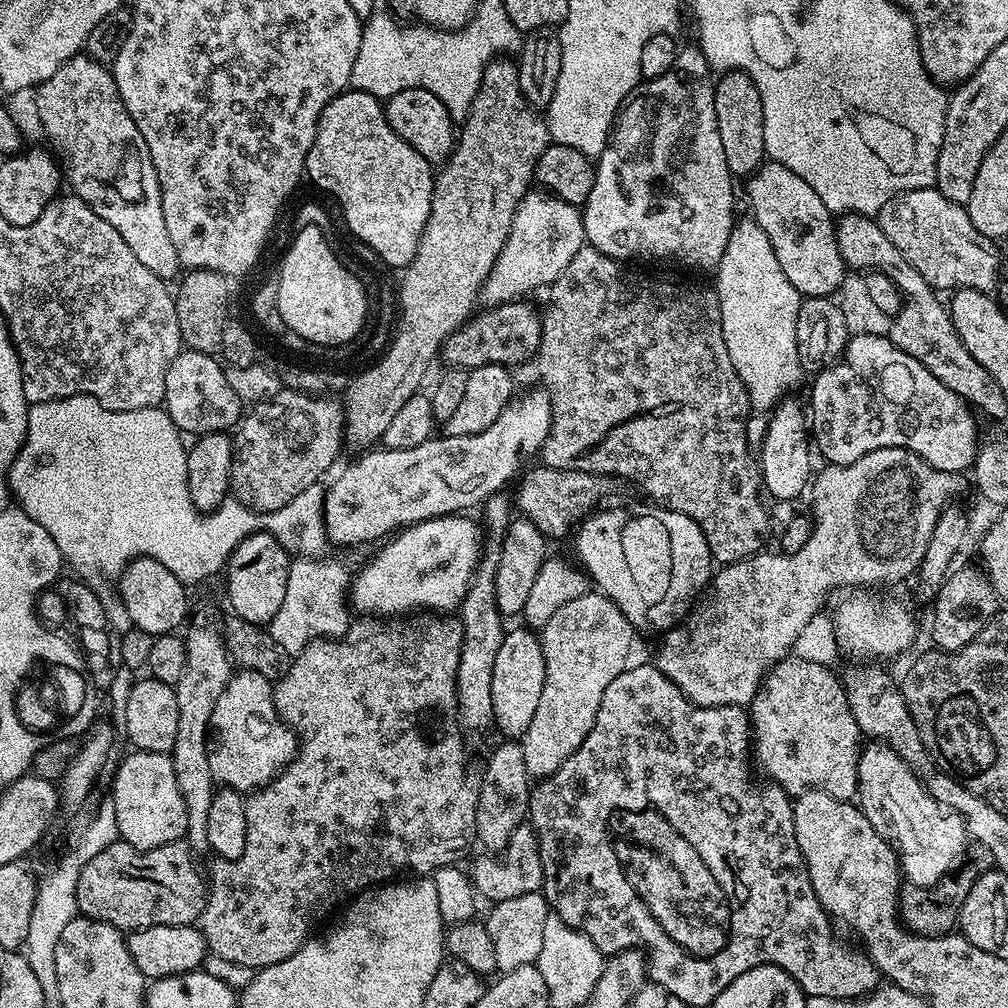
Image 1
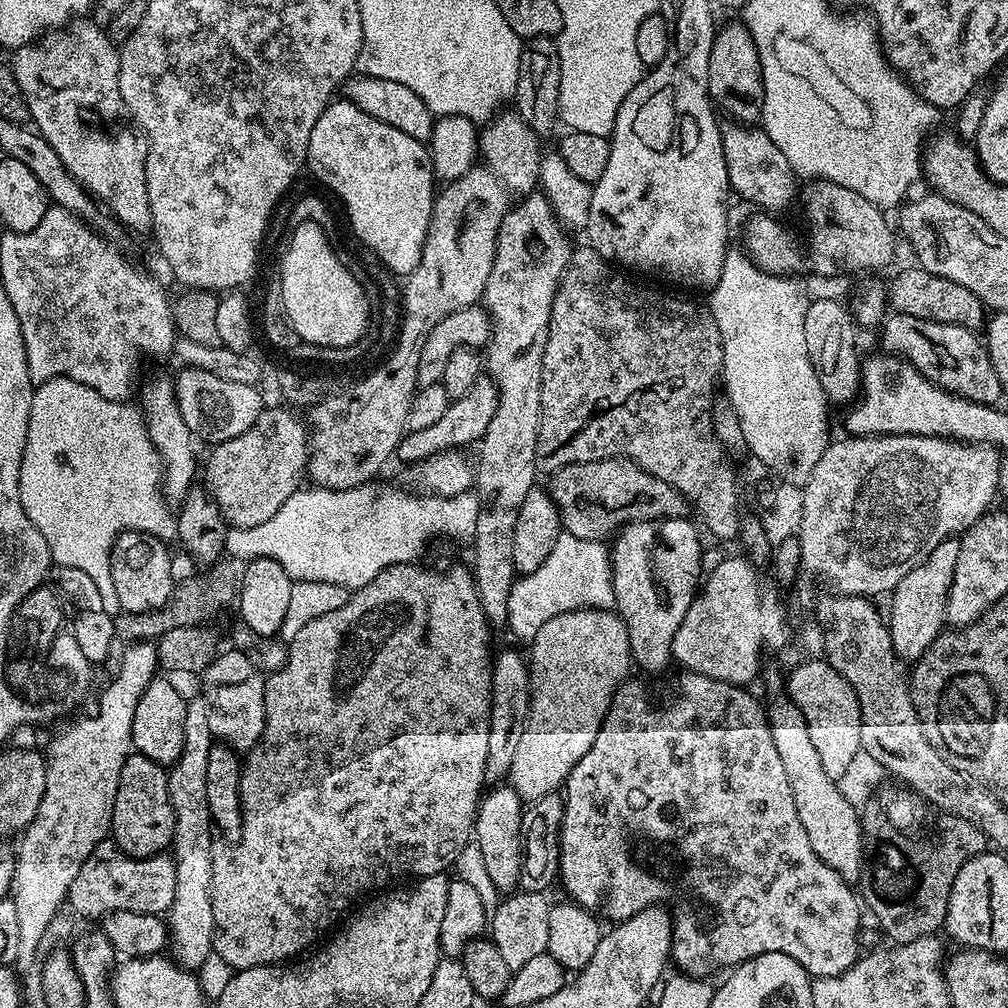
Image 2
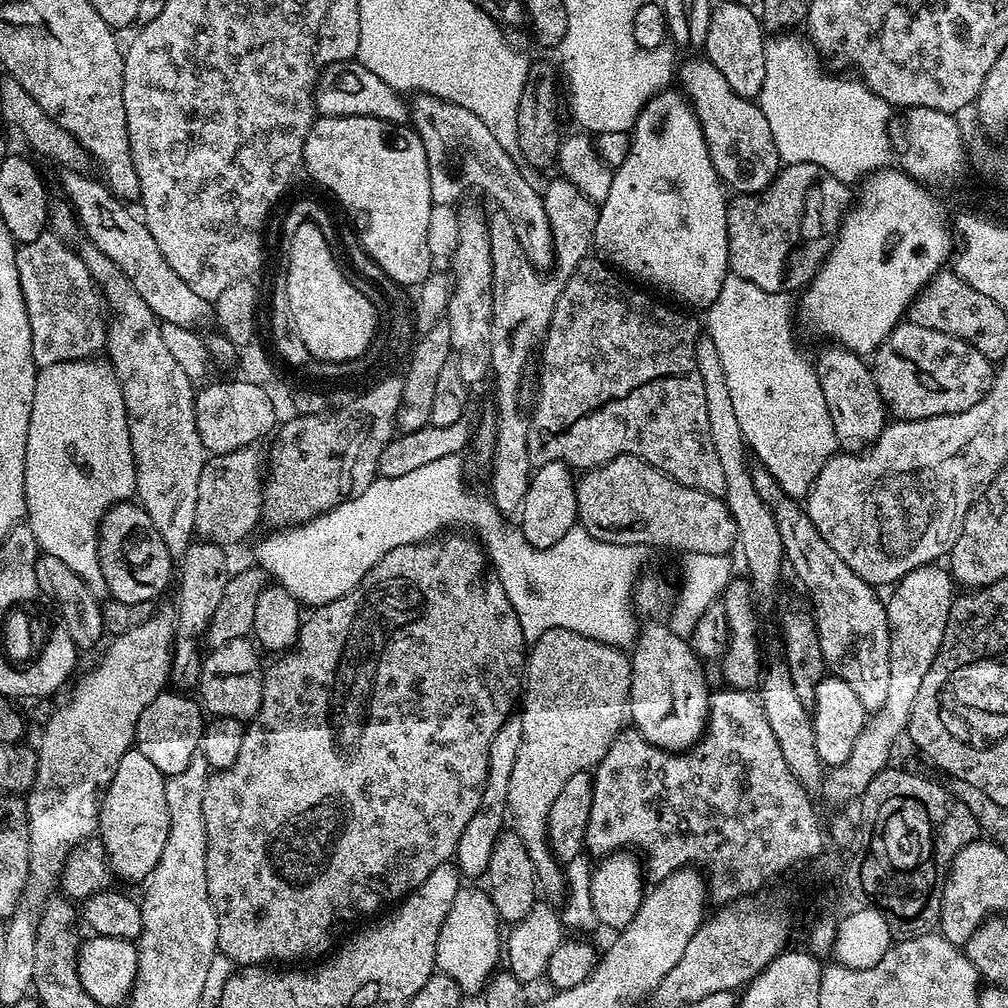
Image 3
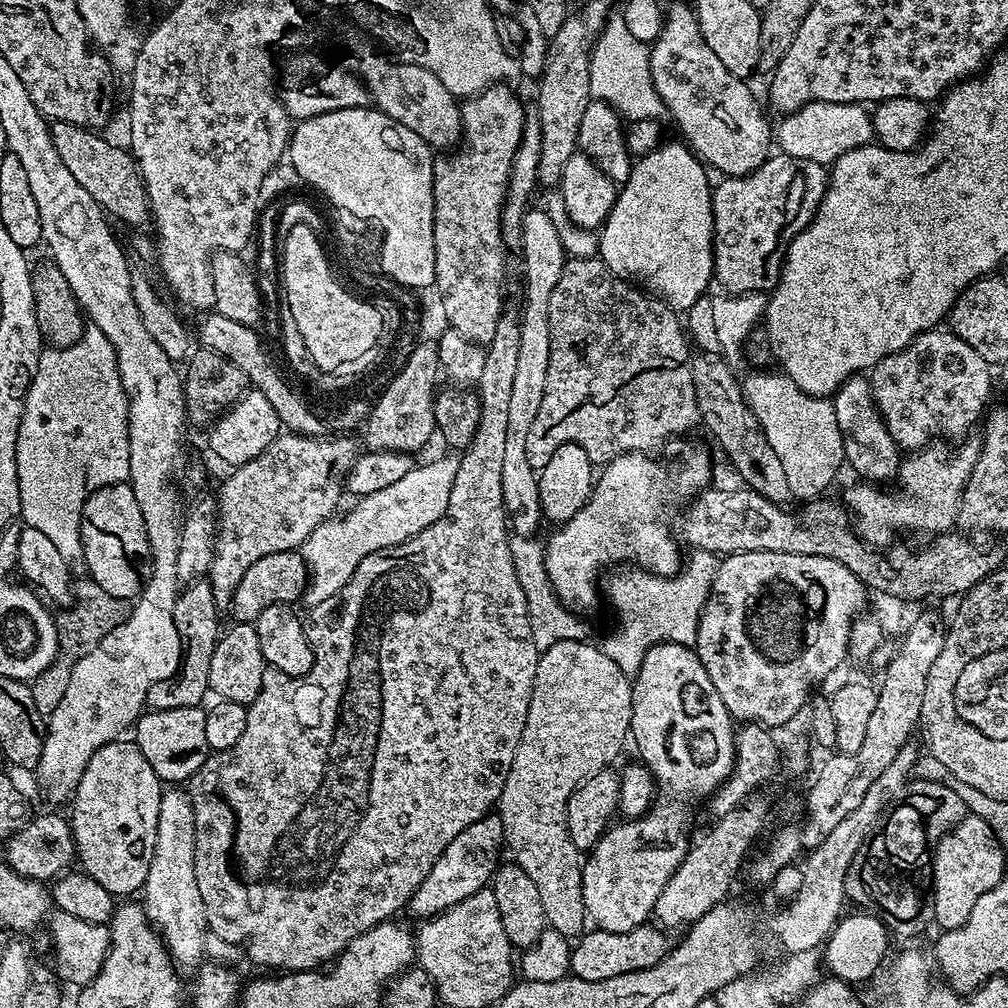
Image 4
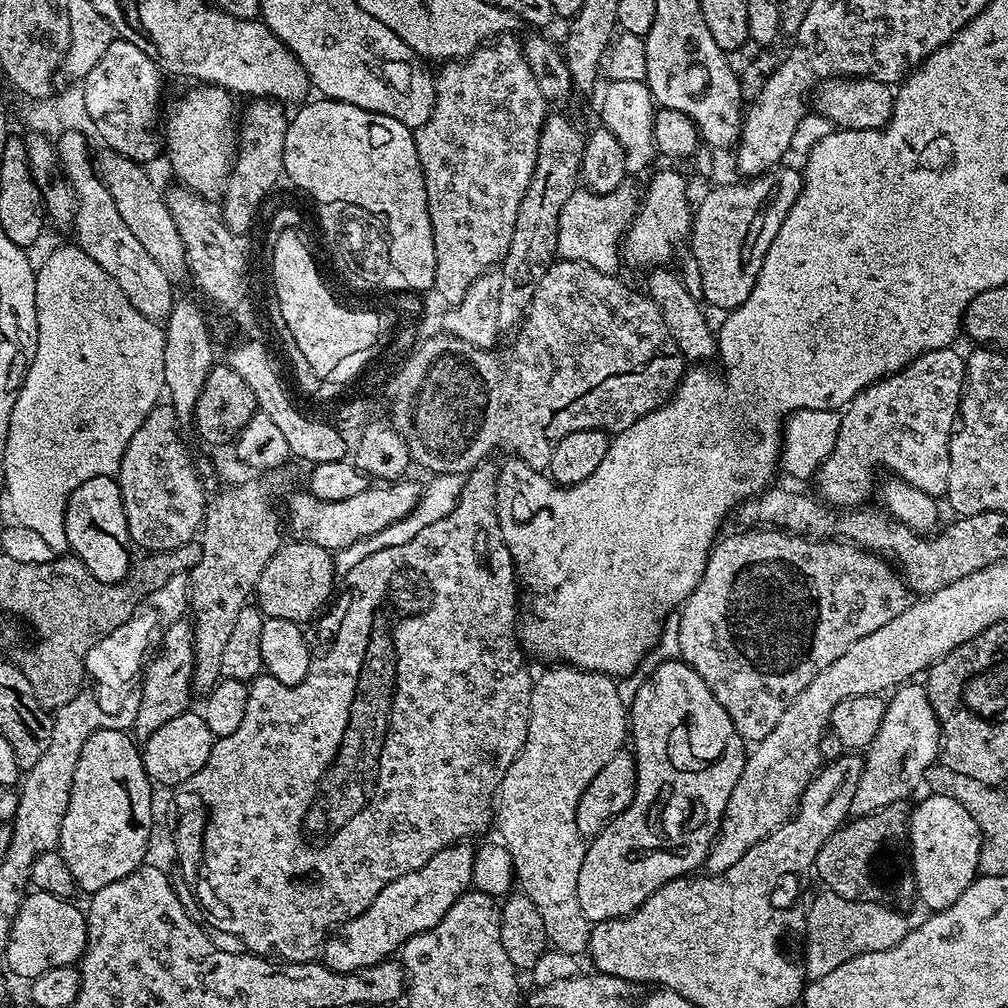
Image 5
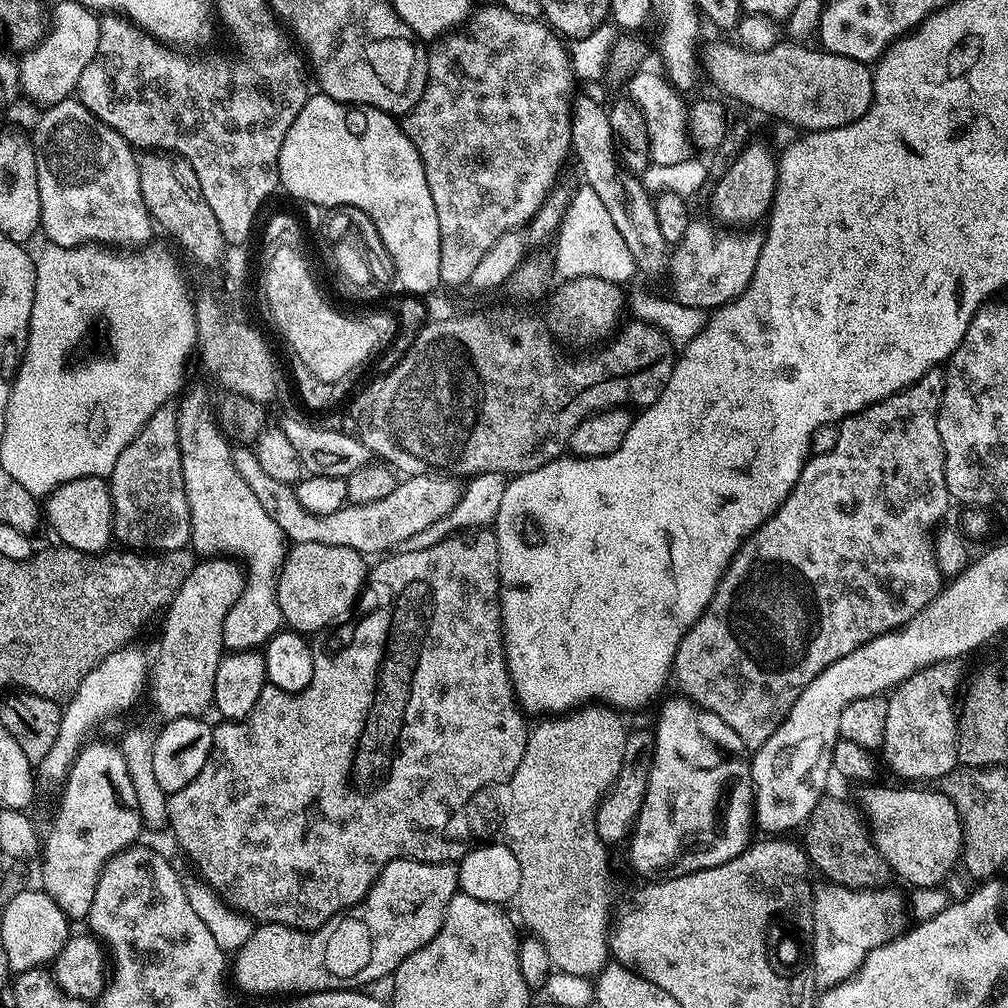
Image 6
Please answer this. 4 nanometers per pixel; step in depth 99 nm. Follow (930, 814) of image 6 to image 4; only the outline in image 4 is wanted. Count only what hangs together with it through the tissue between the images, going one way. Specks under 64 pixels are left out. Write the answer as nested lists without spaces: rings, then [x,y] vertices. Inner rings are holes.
[[[968,814],[949,828],[934,845],[932,853],[930,903],[935,908],[935,927],[947,930],[965,924],[970,918],[970,910],[974,910],[974,902],[978,902],[986,890],[994,890],[994,886],[1005,879],[1004,860],[1006,854],[1001,850],[994,830],[990,830],[982,818]]]

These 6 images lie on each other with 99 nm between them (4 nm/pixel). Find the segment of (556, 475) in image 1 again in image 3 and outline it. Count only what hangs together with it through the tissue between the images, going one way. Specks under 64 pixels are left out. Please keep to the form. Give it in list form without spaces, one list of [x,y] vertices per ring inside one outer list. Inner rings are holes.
[[[615,456],[610,462],[587,469],[576,480],[576,518],[596,540],[608,543],[642,543],[657,548],[677,548],[680,554],[722,554],[733,551],[736,523],[723,498],[697,488],[682,486],[660,468],[650,466],[637,456]]]

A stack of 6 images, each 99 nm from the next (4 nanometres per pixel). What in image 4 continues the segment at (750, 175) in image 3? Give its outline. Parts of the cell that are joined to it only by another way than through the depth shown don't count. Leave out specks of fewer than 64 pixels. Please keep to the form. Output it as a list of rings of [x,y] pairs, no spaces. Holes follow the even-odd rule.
[[[691,3],[667,5],[664,28],[650,46],[650,70],[656,93],[659,94],[667,115],[676,119],[681,134],[685,136],[681,137],[709,169],[717,168],[721,172],[719,175],[724,178],[749,176],[758,170],[758,166],[762,166],[762,162],[768,160],[768,147],[771,144],[773,147],[774,144],[773,127],[768,126],[755,94],[748,89],[749,81],[730,74],[730,70],[726,70],[726,66],[722,66],[722,61],[714,55],[714,50],[706,46],[706,38]]]

